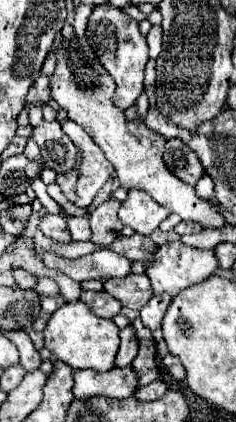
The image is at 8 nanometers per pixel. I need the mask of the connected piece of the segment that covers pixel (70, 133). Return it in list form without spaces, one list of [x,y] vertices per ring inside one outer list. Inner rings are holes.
[[[62,120],[60,126],[66,130],[66,136],[78,148],[78,164],[68,174],[58,174],[56,184],[62,188],[62,194],[72,200],[76,206],[90,206],[96,192],[102,188],[98,182],[104,178],[112,178],[114,166],[106,160],[104,152],[98,144],[84,132],[80,124],[74,120]],[[78,184],[78,186],[76,186]]]

